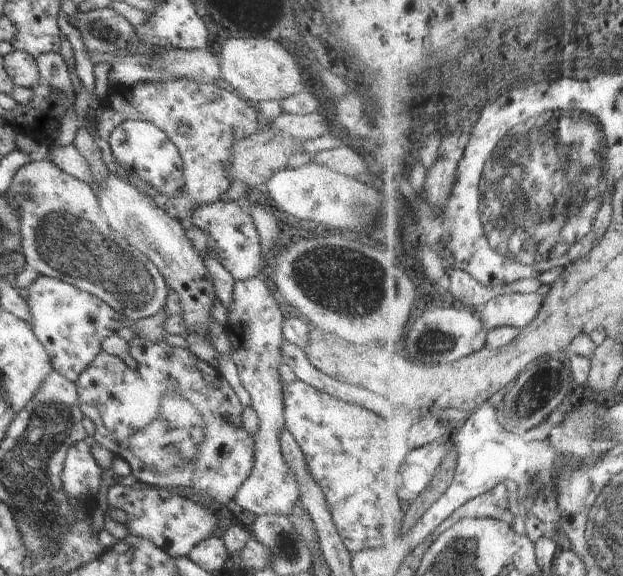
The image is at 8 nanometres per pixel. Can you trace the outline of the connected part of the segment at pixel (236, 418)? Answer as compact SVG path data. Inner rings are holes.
M139 336L131 339L129 346L129 355L137 362L135 369L128 367L120 357L100 352L77 379L79 408L98 429L95 440L114 456L125 460L137 481L155 479L155 471L159 473L157 477L161 477L160 487L189 487L193 493L202 493L225 506L234 499L254 466L254 437L242 427L241 401L218 370L199 361L188 349Z

